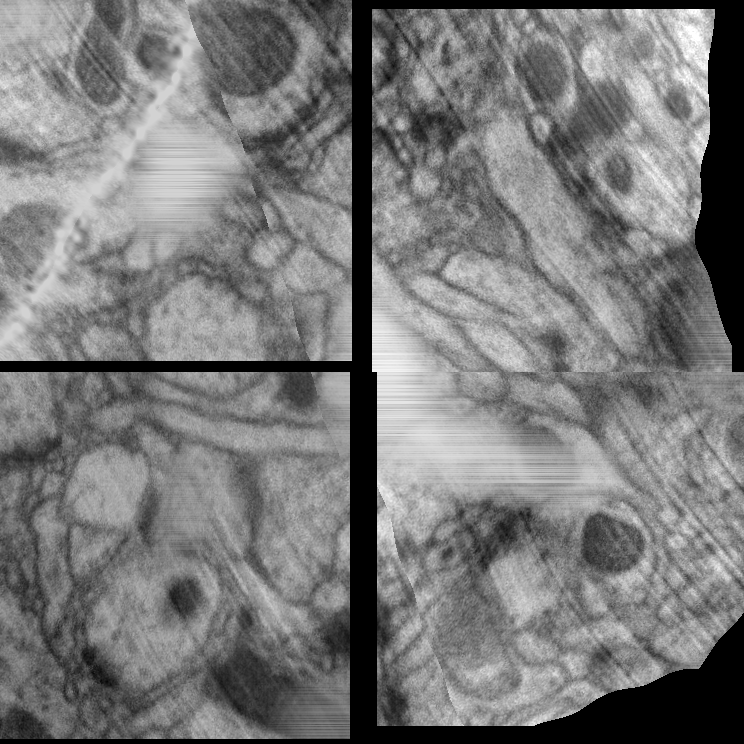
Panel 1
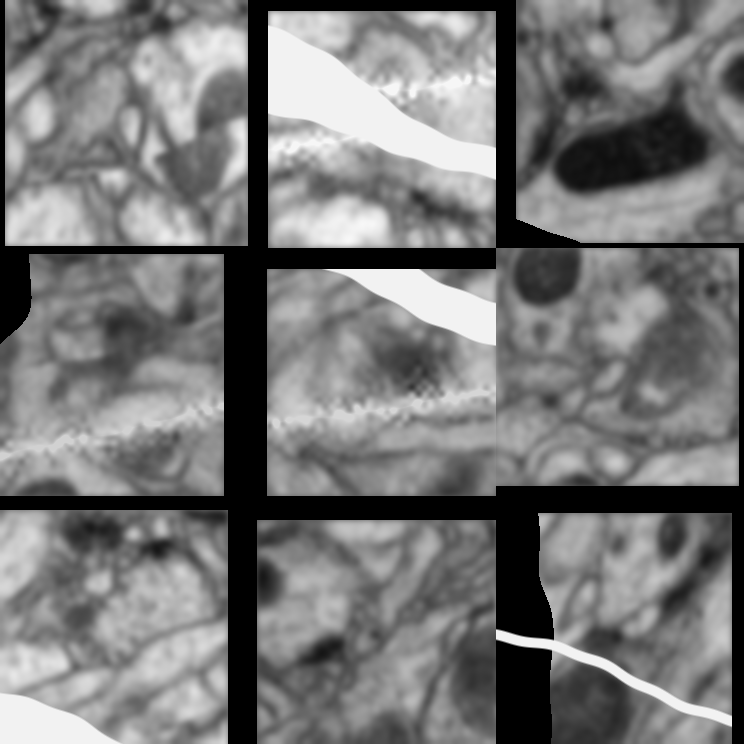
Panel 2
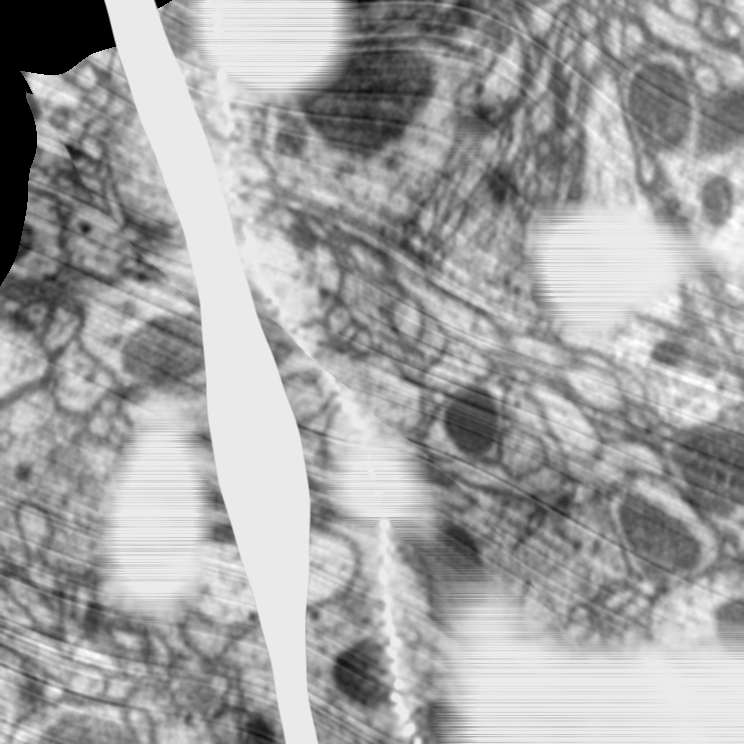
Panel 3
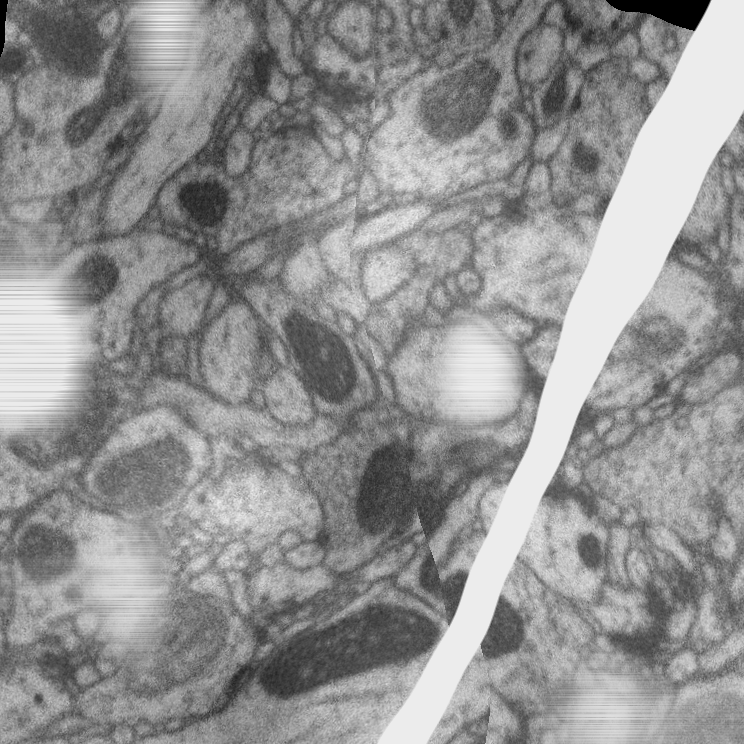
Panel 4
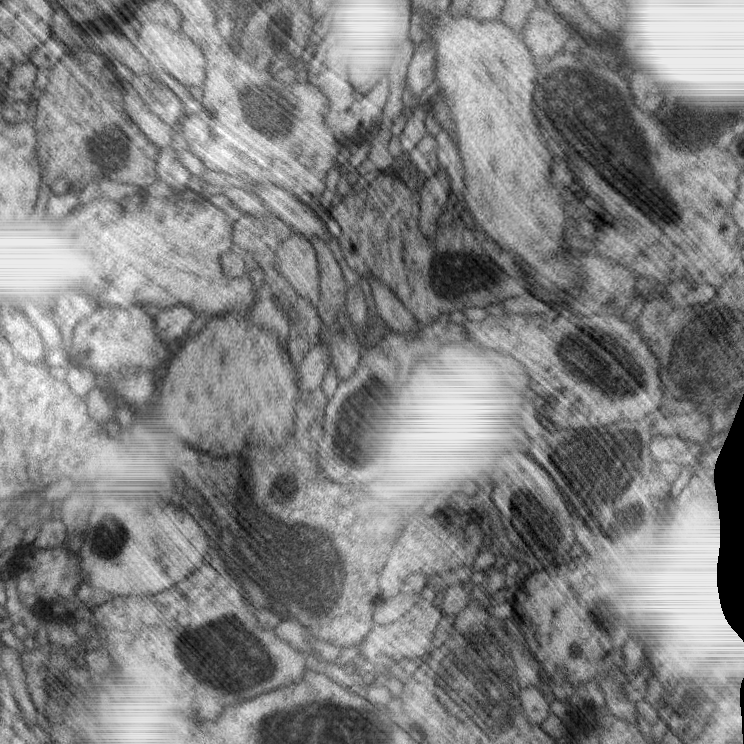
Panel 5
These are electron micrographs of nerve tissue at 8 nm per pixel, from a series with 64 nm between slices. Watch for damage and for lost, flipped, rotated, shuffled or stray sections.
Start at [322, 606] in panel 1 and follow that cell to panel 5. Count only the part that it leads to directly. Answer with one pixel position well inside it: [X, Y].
[394, 608]

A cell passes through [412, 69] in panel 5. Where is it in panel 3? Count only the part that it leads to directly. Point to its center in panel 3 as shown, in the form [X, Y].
[538, 84]

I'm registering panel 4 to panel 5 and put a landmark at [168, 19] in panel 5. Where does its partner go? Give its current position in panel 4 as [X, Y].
[549, 17]

